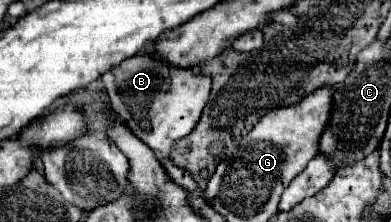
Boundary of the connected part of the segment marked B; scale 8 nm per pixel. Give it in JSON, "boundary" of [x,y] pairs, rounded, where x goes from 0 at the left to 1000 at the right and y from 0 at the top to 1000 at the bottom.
{"boundary":[[[394,221],[368,230],[373,239],[343,248],[307,284],[307,302],[261,338],[261,374],[281,437],[281,473],[322,545],[322,563],[353,626],[363,626],[394,689],[409,689],[419,707],[414,743],[425,752],[435,806],[460,842],[481,851],[486,869],[512,878],[501,815],[471,761],[450,752],[430,698],[445,635],[476,617],[501,572],[517,491],[532,455],[542,356],[532,338],[496,329],[491,302],[465,311],[435,293],[430,275],[399,266],[389,239]]]}

